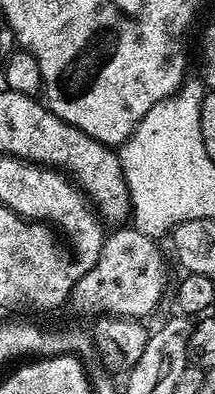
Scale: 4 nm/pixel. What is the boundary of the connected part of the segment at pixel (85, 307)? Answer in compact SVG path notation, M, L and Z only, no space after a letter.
M122 225L111 231L114 232L111 235L109 232L102 240L102 252L96 265L92 265L92 269L88 269L88 273L84 273L80 281L76 281L68 300L68 307L78 315L90 315L89 317L119 315L122 319L145 320L146 315L157 309L158 302L166 291L166 259L158 248L159 244L144 233L135 231L133 226Z

